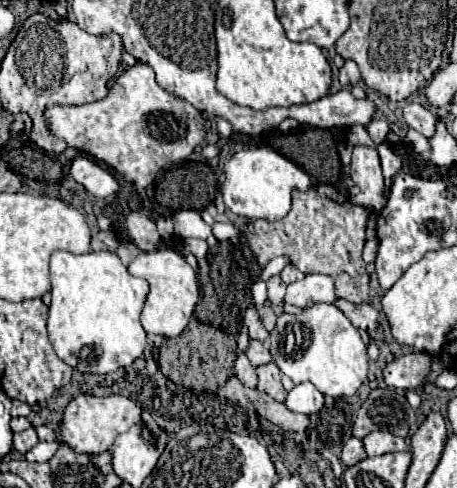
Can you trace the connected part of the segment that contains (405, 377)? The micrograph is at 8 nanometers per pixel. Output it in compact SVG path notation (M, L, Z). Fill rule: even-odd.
M414 351L402 355L386 365L384 381L386 385L400 391L418 389L426 381L426 375L430 373L430 365L432 365L432 357L428 351Z

